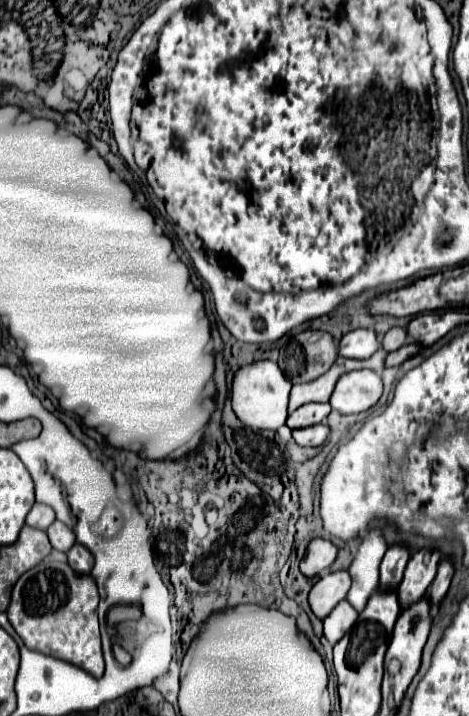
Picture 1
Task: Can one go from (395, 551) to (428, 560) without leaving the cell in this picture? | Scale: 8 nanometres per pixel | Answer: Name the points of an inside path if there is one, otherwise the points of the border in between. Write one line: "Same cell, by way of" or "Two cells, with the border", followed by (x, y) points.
Two cells, with the border (397, 590), (398, 585), (402, 582), (404, 571), (406, 570), (406, 565), (408, 564), (408, 561), (410, 560), (411, 556)

